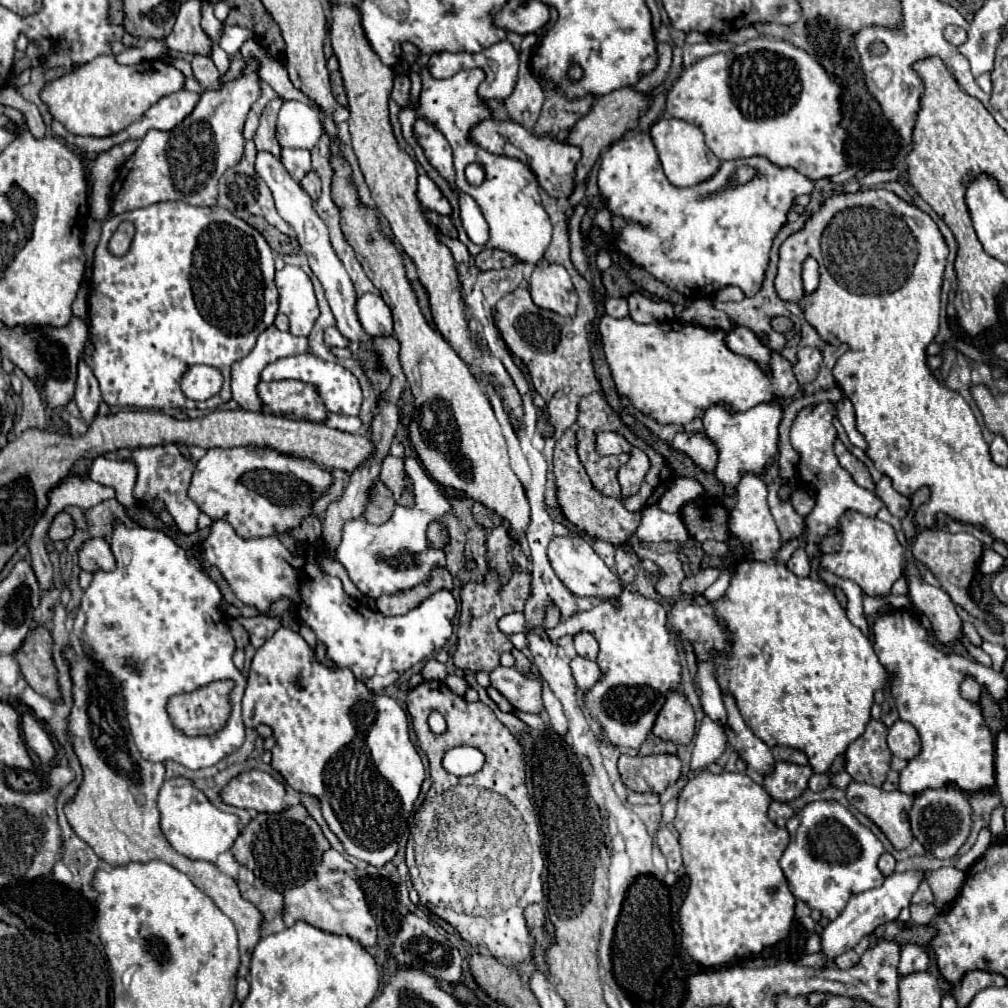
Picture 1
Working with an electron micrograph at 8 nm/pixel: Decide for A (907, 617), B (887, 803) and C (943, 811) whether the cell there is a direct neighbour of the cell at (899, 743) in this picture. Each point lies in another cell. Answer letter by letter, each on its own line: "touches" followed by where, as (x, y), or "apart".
A: touches (918, 735)
B: apart
C: apart

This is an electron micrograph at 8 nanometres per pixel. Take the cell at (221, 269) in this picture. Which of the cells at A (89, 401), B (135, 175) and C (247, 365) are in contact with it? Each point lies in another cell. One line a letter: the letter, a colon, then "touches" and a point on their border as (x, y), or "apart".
A: touches (95, 378)
B: touches (163, 201)
C: touches (242, 358)

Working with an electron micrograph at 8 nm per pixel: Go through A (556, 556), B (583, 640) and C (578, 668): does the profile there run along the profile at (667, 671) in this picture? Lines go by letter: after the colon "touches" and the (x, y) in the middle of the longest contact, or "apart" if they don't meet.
A: touches (618, 600)
B: touches (593, 638)
C: touches (599, 677)

